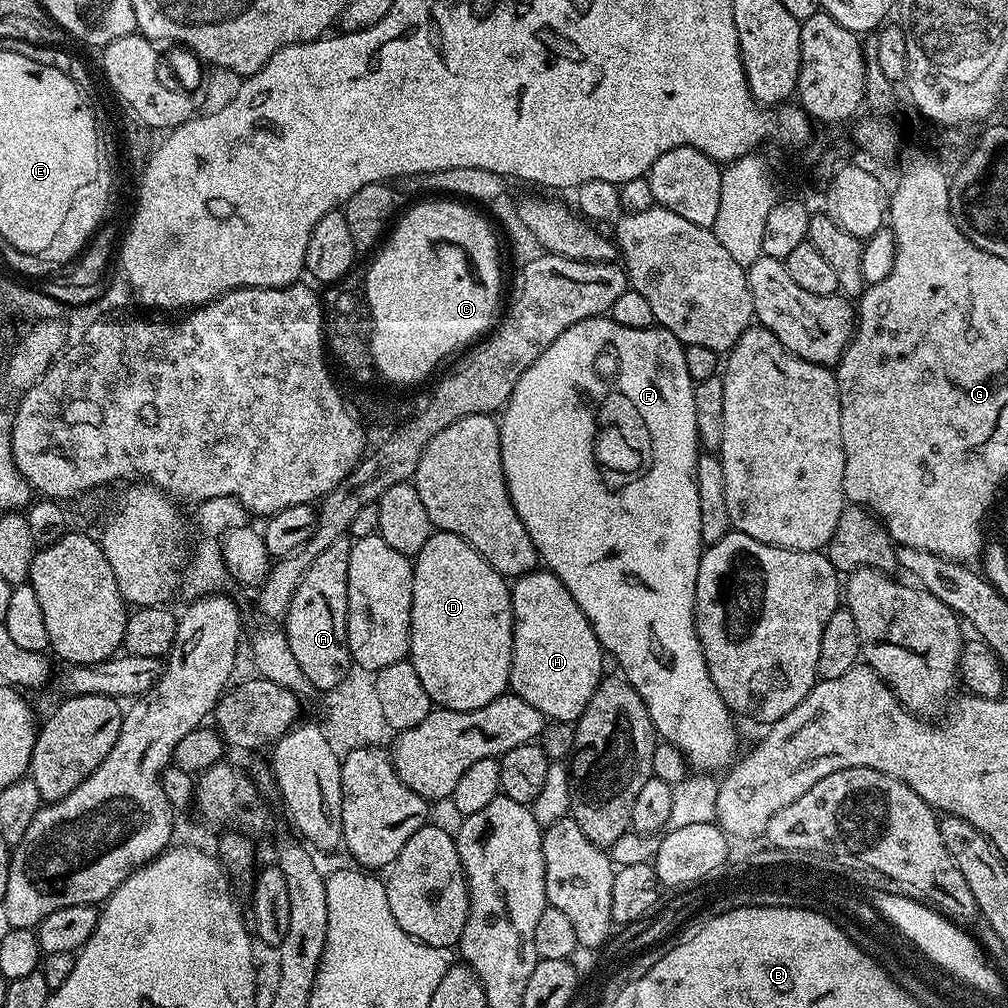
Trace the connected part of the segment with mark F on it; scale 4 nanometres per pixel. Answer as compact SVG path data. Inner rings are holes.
M608 314L574 322L574 326L570 326L570 330L562 330L562 334L558 334L558 338L554 338L554 342L550 342L550 346L546 346L538 358L534 358L530 370L518 378L498 423L504 481L514 510L518 510L518 518L522 518L522 526L526 526L526 534L530 534L543 567L555 574L566 590L570 590L574 602L578 602L582 614L586 614L601 648L611 659L612 656L616 659L623 679L634 686L634 690L638 690L642 702L646 702L646 710L656 728L657 737L663 743L679 748L693 769L704 774L716 774L727 769L737 759L737 721L710 678L710 670L706 666L704 651L696 633L696 583L702 551L702 510L698 510L696 463L702 455L702 449L694 418L694 381L690 370L686 370L684 350L685 345L680 343L677 336L659 326L630 330L630 326L615 324Z

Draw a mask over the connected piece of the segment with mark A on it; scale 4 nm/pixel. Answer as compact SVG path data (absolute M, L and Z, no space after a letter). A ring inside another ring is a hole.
M345 538L338 542L330 542L318 558L314 558L314 566L306 570L302 582L298 582L298 590L294 590L294 598L290 598L290 606L282 621L282 629L286 641L290 644L290 651L313 686L321 693L327 694L338 686L348 671L353 668L352 655L348 649L348 563L353 541Z

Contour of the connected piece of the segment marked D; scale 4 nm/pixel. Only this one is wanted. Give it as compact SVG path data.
M439 530L433 531L432 536L426 542L426 546L422 546L420 553L414 557L408 656L433 705L458 710L459 712L478 710L482 706L490 706L490 702L494 702L509 691L512 678L512 589L509 581L500 576L498 570L494 570L494 566L490 566L490 562L486 562L486 558L482 558L482 554L478 554L478 550L474 550L474 546L470 546L462 538L458 538L458 534Z

